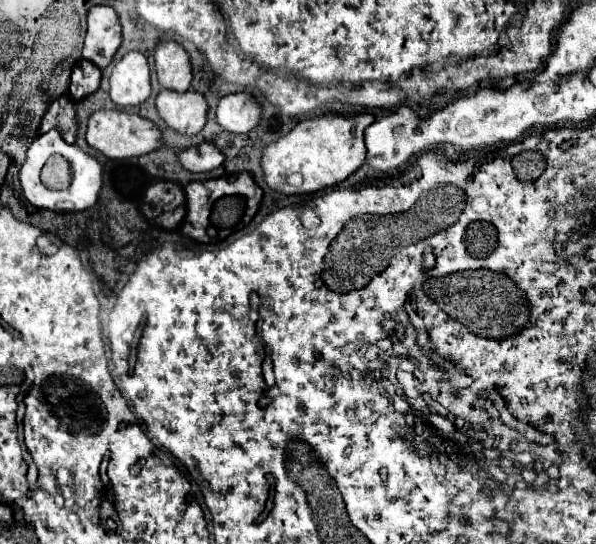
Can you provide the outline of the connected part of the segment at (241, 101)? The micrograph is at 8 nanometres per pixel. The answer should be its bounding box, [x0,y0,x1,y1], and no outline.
[218,91,262,133]

